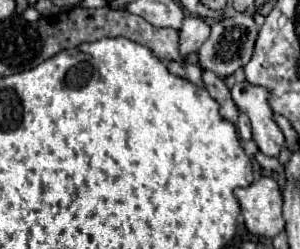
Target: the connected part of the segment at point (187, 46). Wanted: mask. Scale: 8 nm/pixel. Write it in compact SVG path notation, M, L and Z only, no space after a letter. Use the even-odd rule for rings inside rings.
M187 16L183 20L183 26L179 30L179 46L183 54L191 54L197 52L203 42L209 38L209 24L203 18L195 18L195 16Z

